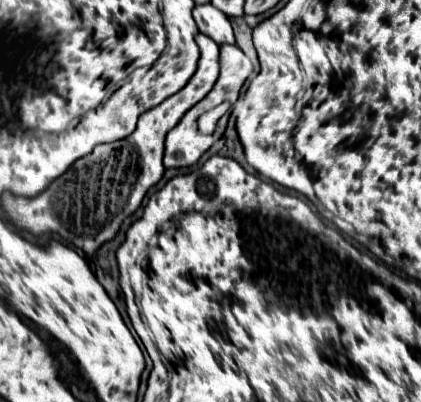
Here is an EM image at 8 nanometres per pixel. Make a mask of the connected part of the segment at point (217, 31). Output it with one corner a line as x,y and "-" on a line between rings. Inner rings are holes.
202,4
194,8
194,20
202,34
210,36
216,44
234,44
234,30
230,18
224,16
216,6

